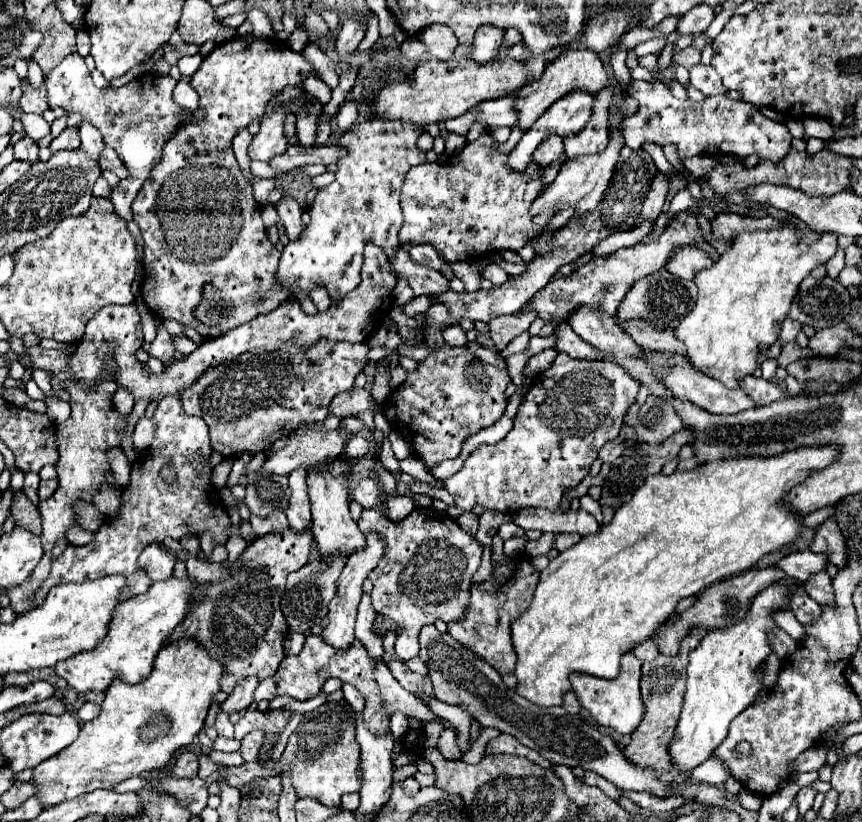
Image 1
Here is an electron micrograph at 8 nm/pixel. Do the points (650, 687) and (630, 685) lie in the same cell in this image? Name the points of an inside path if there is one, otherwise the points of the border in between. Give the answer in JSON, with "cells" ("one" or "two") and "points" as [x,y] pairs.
{"cells":"two","points":[[597,726],[614,729],[620,734],[628,735],[632,734],[640,725],[645,712],[640,692],[641,667],[643,663]]}

